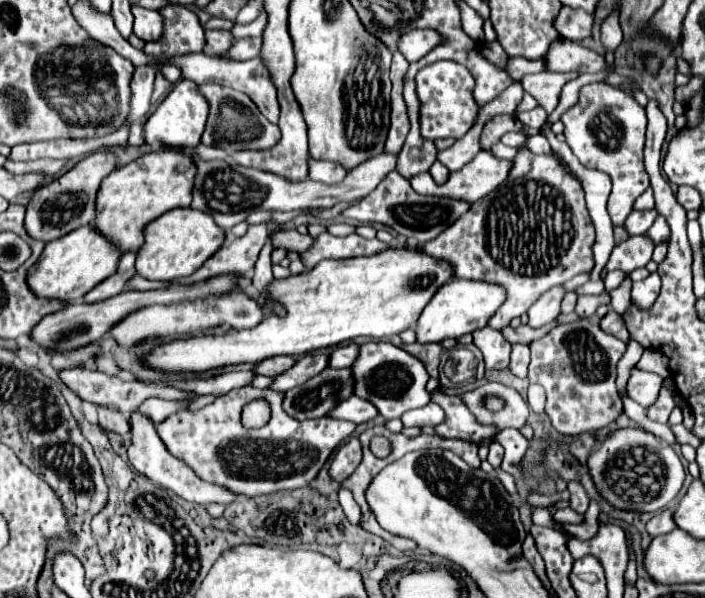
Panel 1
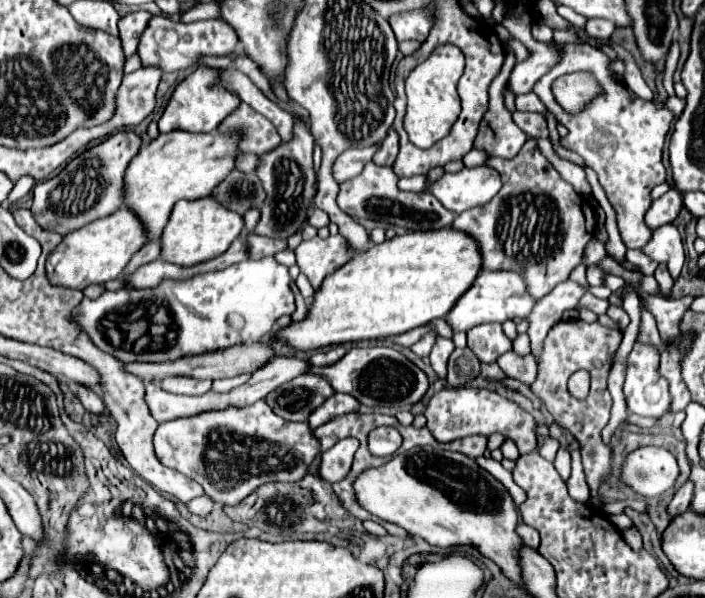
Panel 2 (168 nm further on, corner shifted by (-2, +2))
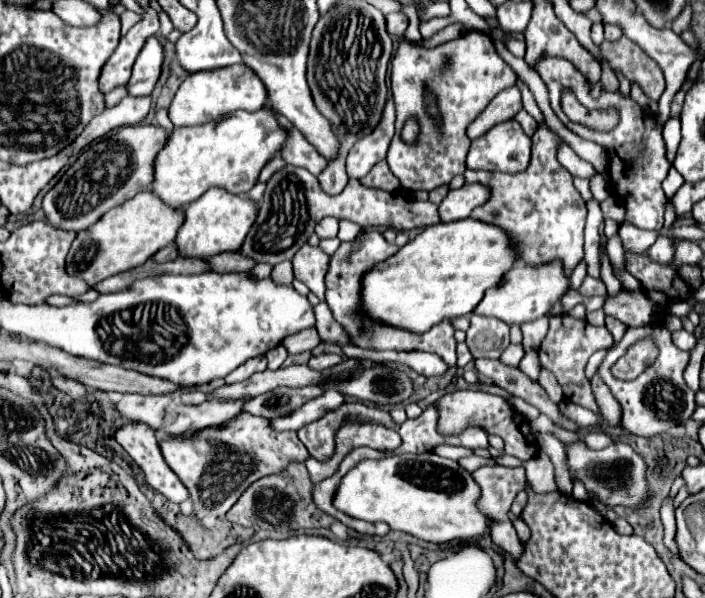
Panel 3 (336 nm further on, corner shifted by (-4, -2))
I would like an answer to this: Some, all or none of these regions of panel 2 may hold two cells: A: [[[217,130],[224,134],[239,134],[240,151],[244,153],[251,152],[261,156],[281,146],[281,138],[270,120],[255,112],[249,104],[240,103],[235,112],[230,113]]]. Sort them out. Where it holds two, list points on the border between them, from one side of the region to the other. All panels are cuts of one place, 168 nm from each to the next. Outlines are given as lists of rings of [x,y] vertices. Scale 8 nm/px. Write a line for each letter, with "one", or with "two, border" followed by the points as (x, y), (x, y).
A: one

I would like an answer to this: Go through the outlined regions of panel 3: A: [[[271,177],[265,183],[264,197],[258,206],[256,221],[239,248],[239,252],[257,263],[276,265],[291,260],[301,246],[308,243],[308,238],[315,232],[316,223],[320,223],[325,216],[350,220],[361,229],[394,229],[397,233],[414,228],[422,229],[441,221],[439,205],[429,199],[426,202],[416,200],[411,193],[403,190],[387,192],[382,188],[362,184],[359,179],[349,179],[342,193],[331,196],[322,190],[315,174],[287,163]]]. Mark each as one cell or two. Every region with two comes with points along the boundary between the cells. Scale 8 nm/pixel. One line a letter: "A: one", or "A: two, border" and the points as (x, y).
A: one

